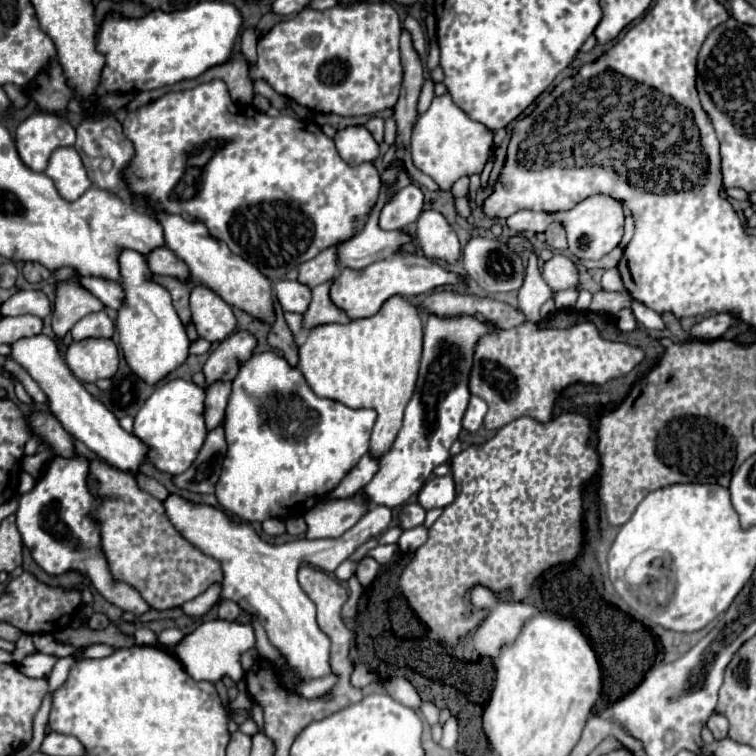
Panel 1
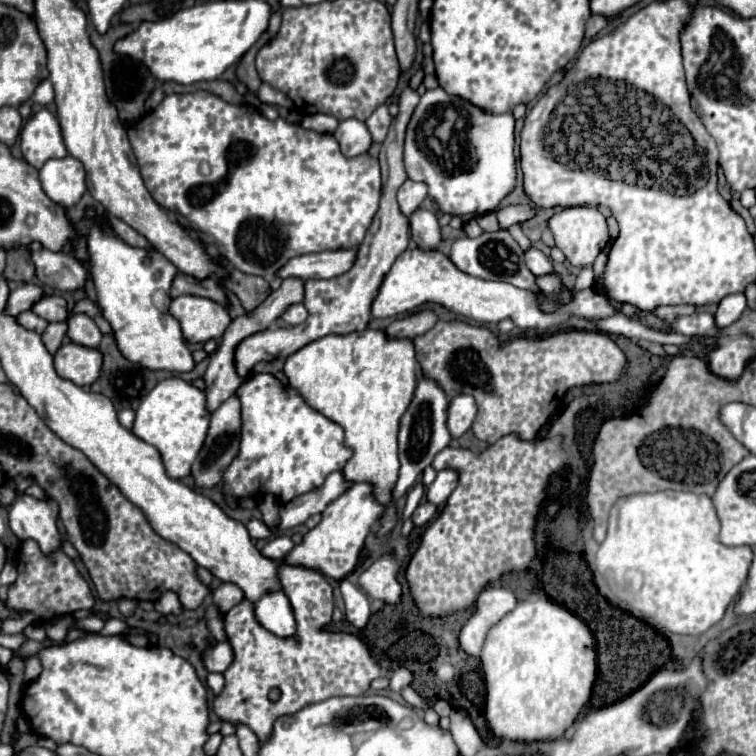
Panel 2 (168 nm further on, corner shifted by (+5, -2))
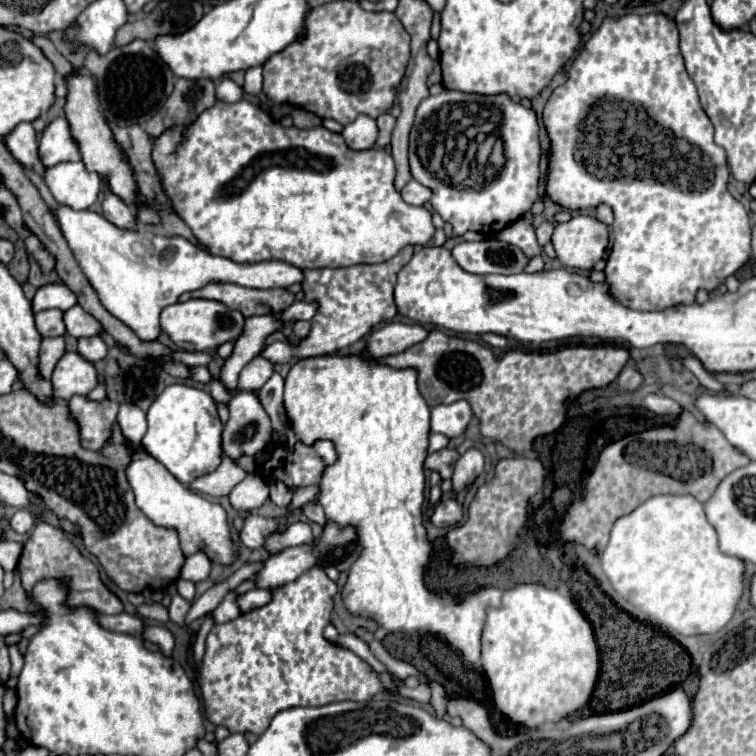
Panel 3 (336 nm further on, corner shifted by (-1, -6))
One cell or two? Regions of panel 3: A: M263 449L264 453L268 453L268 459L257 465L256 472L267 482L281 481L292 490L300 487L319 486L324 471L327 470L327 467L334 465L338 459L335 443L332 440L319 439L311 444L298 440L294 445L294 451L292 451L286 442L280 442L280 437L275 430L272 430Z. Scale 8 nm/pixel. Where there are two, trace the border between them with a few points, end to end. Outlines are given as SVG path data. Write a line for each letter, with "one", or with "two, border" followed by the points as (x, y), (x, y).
A: one

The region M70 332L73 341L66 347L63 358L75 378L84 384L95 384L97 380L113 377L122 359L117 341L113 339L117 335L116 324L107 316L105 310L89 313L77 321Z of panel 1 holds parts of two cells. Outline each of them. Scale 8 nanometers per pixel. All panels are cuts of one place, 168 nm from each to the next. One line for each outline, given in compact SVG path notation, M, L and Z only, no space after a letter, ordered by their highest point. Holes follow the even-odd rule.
M105 310L89 313L77 321L70 332L75 342L89 338L113 338L117 335L116 324Z
M113 338L72 341L66 348L64 361L75 378L84 384L110 379L122 360L120 348Z

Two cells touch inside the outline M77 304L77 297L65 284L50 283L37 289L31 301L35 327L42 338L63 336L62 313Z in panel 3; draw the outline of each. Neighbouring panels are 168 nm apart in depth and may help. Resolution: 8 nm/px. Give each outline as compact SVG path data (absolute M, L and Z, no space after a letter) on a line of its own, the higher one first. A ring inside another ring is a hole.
M50 283L37 289L31 301L33 314L46 309L64 310L77 304L77 297L65 284Z
M46 309L35 314L35 327L42 338L63 336L65 331L61 309Z

